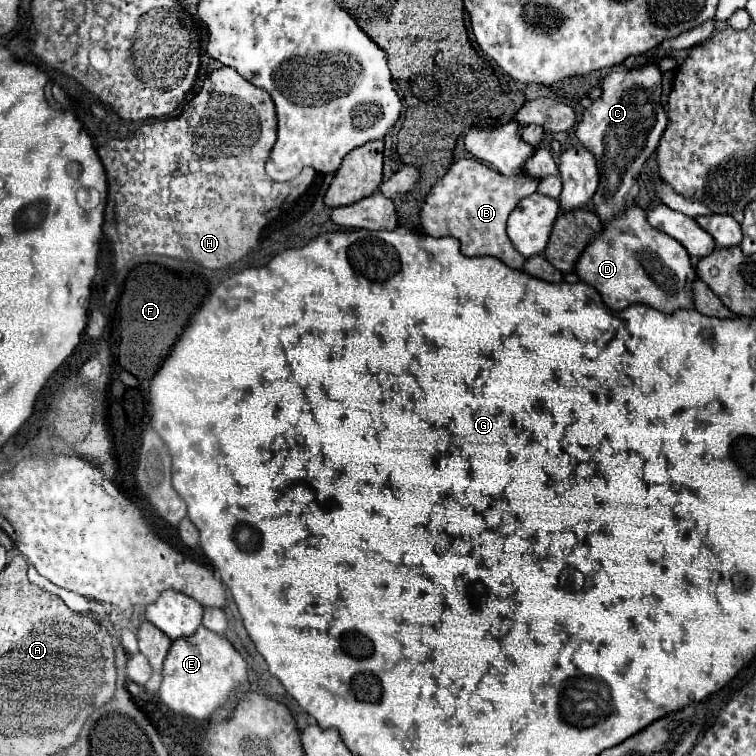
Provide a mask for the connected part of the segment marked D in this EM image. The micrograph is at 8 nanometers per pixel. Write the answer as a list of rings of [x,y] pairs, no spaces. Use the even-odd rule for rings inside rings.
[[[641,207],[619,213],[615,221],[605,225],[601,237],[595,237],[579,257],[577,275],[583,283],[593,285],[601,293],[603,303],[613,311],[623,311],[631,305],[647,305],[663,313],[693,307],[693,283],[697,273],[689,253],[679,241],[653,229]]]

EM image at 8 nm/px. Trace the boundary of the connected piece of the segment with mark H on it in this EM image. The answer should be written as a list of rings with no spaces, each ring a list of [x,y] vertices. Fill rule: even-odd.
[[[221,67],[221,69],[213,71],[203,81],[201,89],[185,105],[185,109],[181,111],[179,117],[173,117],[169,121],[155,121],[153,125],[141,125],[135,131],[133,137],[129,137],[129,139],[113,139],[107,145],[103,145],[99,149],[99,155],[103,159],[103,165],[107,169],[107,179],[109,179],[109,199],[107,199],[107,207],[105,207],[103,233],[105,233],[105,239],[111,243],[111,253],[113,253],[113,259],[115,259],[115,265],[117,265],[115,269],[125,267],[127,261],[131,261],[133,257],[141,257],[141,255],[161,255],[161,257],[171,257],[171,259],[179,259],[179,261],[191,261],[191,263],[197,263],[197,265],[207,267],[207,269],[221,269],[221,267],[233,265],[243,255],[247,255],[251,249],[255,249],[257,243],[259,243],[263,227],[269,223],[269,213],[275,211],[275,209],[279,209],[293,193],[301,195],[311,185],[311,181],[315,177],[315,169],[313,169],[311,175],[299,177],[299,179],[293,179],[293,181],[287,181],[287,183],[277,183],[271,177],[267,177],[267,173],[265,173],[265,161],[267,161],[269,151],[273,149],[276,139],[277,115],[275,105],[271,101],[269,93],[263,91],[263,89],[259,89],[259,87],[255,87],[255,85],[251,85],[249,81],[245,81],[231,67]]]

